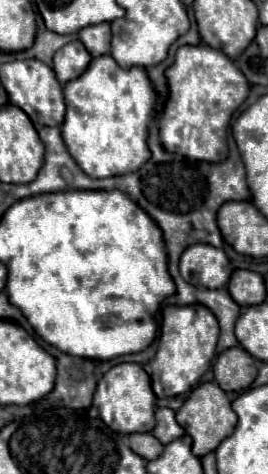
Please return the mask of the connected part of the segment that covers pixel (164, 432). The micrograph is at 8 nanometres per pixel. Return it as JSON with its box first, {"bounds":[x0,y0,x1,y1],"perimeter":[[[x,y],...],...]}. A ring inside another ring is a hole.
{"bounds":[151,409,185,445],"perimeter":[[[157,409],[155,411],[155,419],[157,419],[157,425],[155,429],[151,431],[163,445],[167,445],[169,441],[181,437],[185,431],[183,427],[175,421],[175,413],[171,409]]]}

